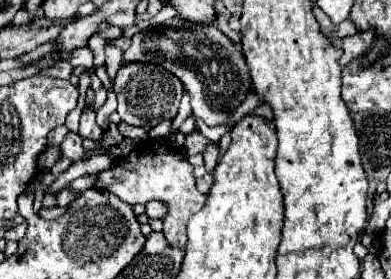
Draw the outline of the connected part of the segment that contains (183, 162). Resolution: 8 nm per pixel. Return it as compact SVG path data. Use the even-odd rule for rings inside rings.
M144 139L130 155L118 157L114 167L96 173L96 189L110 191L130 205L148 203L150 199L160 199L170 207L170 213L164 219L164 235L172 247L186 247L186 223L188 219L200 211L206 203L206 195L198 193L194 167L188 163L182 149L168 145L164 139Z

